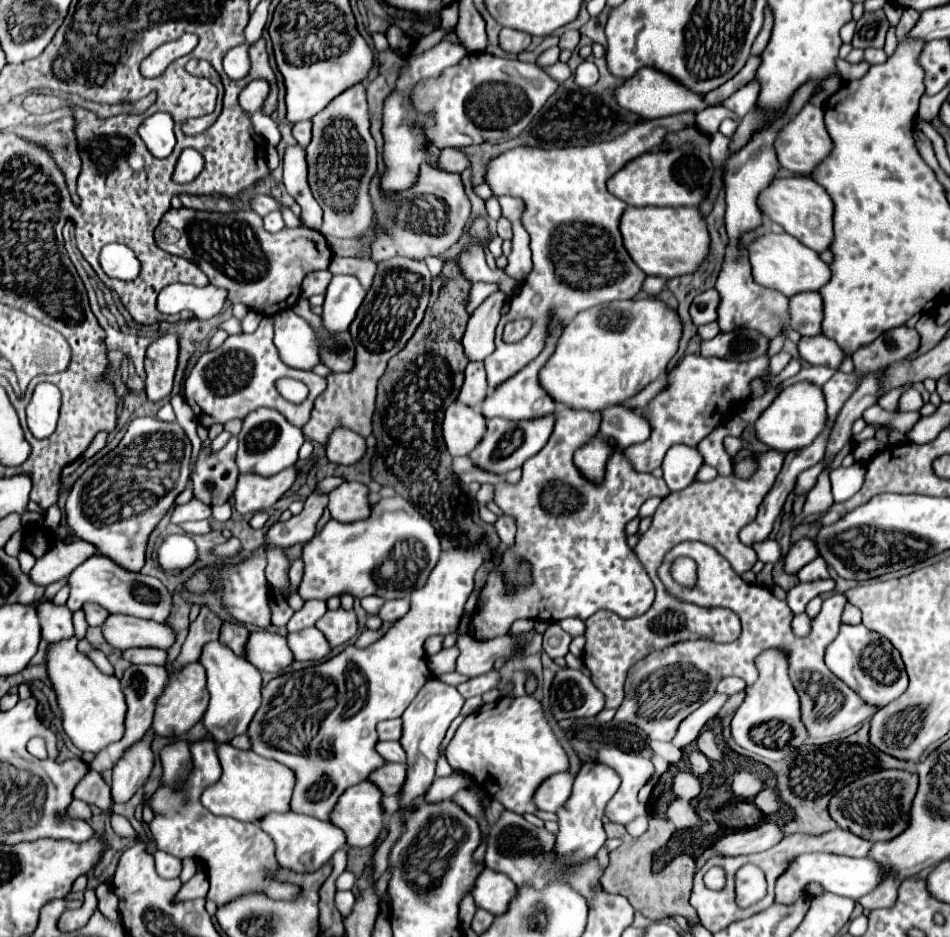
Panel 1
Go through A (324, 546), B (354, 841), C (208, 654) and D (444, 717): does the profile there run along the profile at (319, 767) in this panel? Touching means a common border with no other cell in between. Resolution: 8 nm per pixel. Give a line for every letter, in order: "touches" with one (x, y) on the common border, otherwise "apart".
A: touches (429, 574)
B: touches (342, 793)
C: touches (257, 709)
D: touches (414, 697)

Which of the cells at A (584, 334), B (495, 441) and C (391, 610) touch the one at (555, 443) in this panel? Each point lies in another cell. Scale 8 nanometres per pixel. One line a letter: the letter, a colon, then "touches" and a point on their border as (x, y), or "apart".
A: touches (579, 409)
B: touches (545, 443)
C: apart

